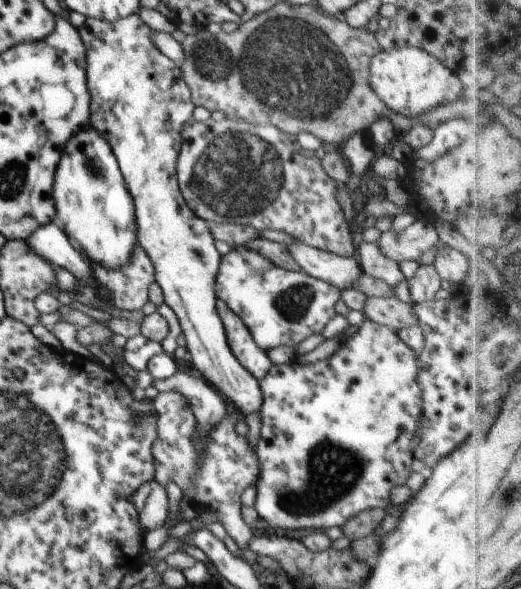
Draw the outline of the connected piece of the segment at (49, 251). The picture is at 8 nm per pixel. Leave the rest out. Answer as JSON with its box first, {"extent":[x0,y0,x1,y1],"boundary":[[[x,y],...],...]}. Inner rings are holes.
{"extent":[25,222,98,288],"boundary":[[[52,222],[40,226],[25,240],[32,252],[36,252],[40,258],[44,256],[44,260],[48,260],[52,266],[66,268],[84,286],[98,288],[92,276],[91,262],[74,246],[59,223]]]}

